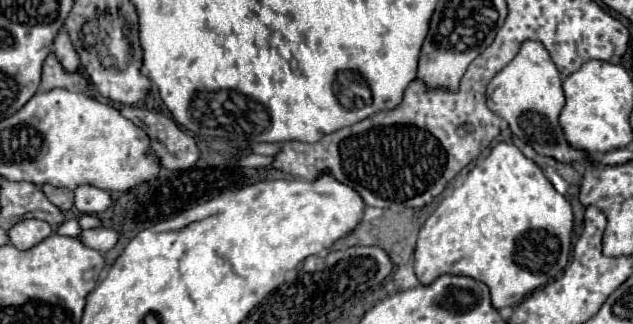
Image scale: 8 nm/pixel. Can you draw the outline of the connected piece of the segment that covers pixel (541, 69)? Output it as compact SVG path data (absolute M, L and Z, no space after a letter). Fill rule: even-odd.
M524 42L516 58L506 64L488 84L488 108L496 112L500 118L504 118L512 130L514 136L528 142L540 156L550 156L564 164L582 164L592 158L586 150L570 146L566 142L564 130L558 122L558 116L564 106L564 90L562 90L562 78L552 62L550 54L540 42Z

